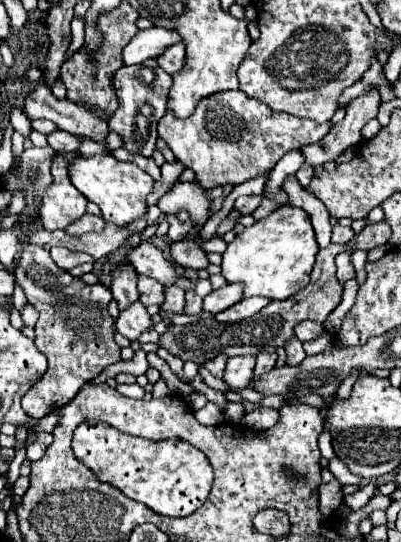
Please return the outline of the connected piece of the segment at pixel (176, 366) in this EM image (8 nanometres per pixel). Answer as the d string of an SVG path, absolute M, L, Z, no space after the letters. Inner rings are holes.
M160 347L156 353L158 354L160 358L164 359L168 363L170 369L178 378L180 379L183 378L183 364L184 363L180 358L173 356L162 347Z

